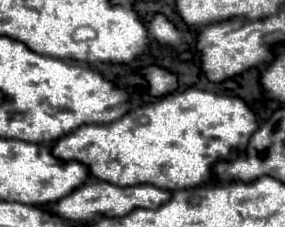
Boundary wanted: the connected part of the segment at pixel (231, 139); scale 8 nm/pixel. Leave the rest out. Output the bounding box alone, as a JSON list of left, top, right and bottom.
[52,88,258,190]

